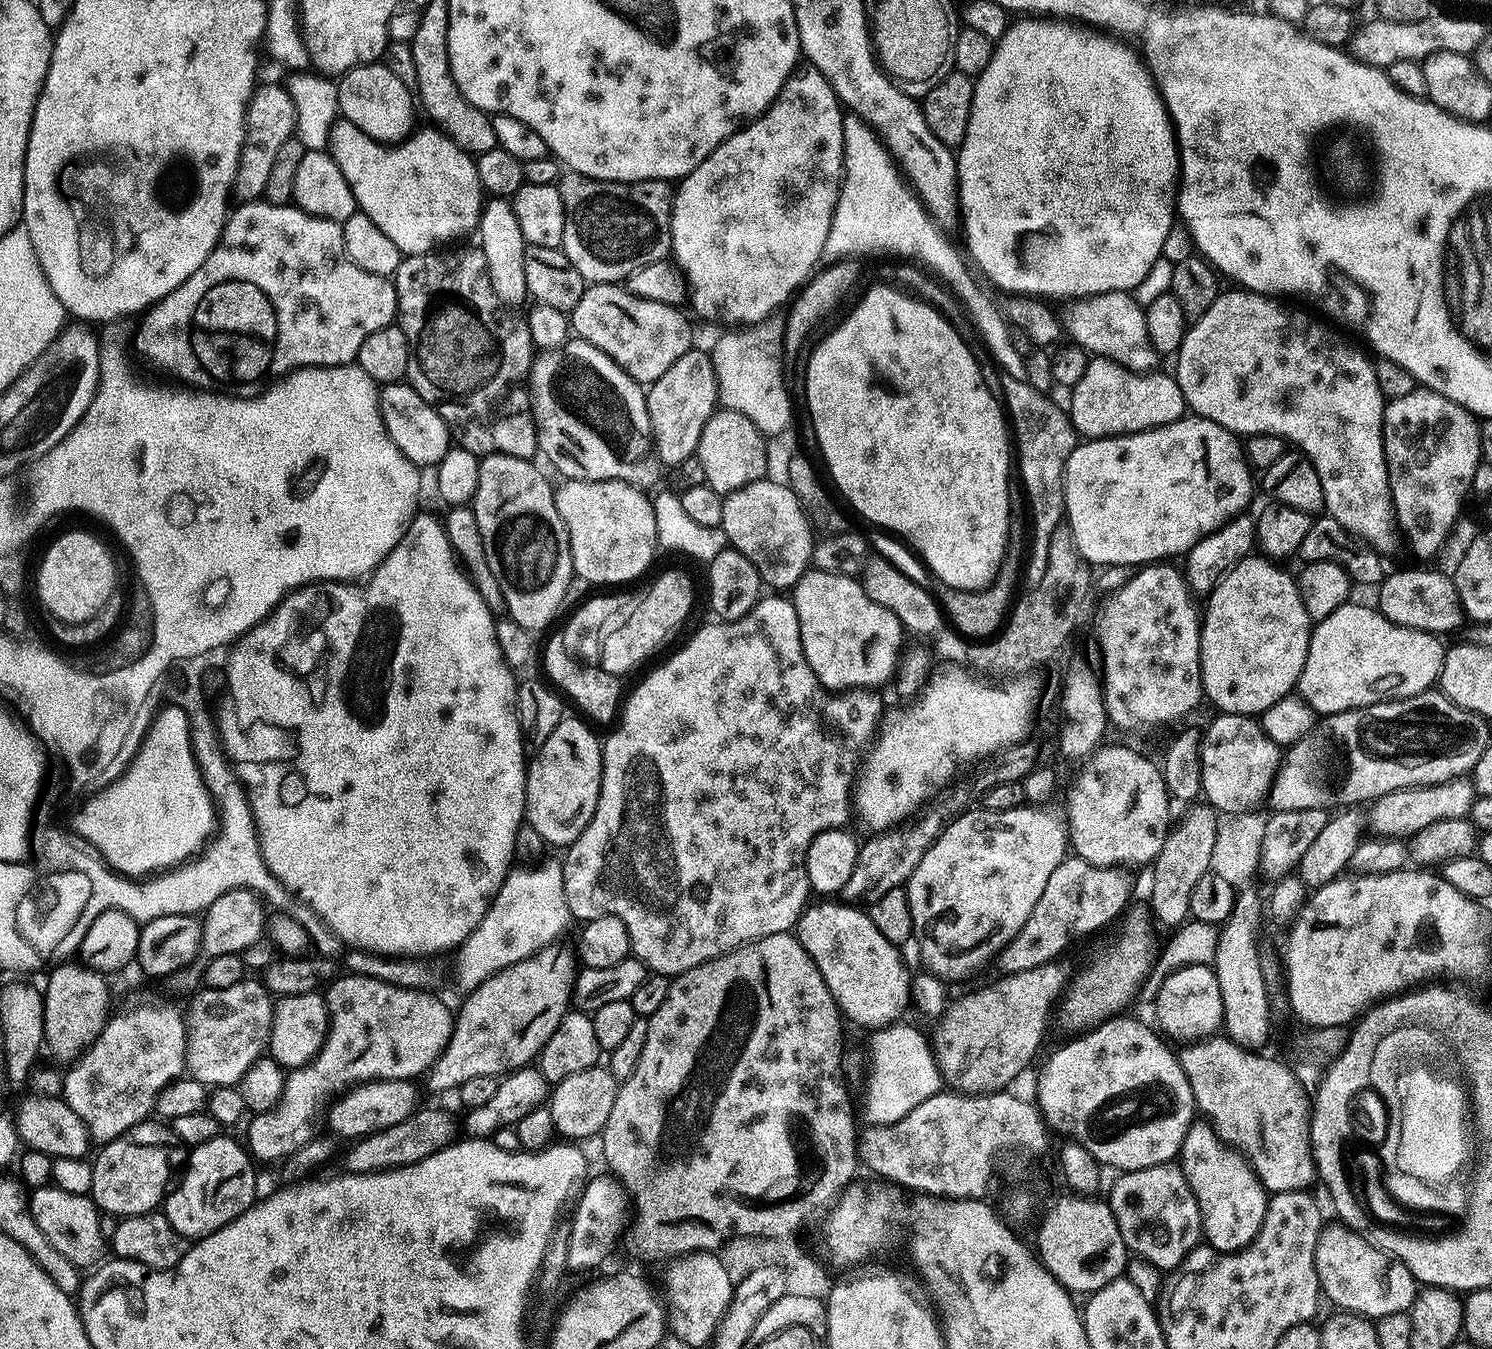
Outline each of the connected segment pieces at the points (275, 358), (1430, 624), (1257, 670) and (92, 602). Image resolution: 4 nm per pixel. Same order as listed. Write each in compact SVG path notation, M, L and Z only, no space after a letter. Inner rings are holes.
M244 202L236 207L231 209L228 221L224 223L224 233L216 243L216 248L206 258L206 262L202 262L202 266L198 266L198 270L194 270L194 274L190 274L190 278L186 278L182 286L178 286L170 294L166 294L166 298L147 309L136 344L134 340L135 349L137 346L148 359L161 364L178 379L185 380L188 383L185 385L195 386L200 390L215 390L229 396L246 396L250 392L248 384L254 383L255 380L279 378L296 371L297 368L333 368L350 364L355 361L362 342L366 342L366 338L370 338L374 330L389 327L397 319L395 283L387 276L362 270L362 266L358 266L348 257L344 249L343 223L311 216L309 212L303 212L291 203Z
M1404 568L1401 572L1389 571L1378 586L1380 592L1375 603L1387 620L1398 626L1422 630L1433 634L1445 634L1455 628L1463 629L1466 624L1464 607L1456 589L1455 579L1432 568ZM1464 624L1464 625L1463 625Z
M1263 554L1243 556L1207 593L1208 605L1202 608L1200 625L1200 665L1204 695L1220 707L1221 713L1259 717L1270 710L1278 698L1293 695L1300 683L1314 622L1306 614L1306 606L1302 606L1297 577L1280 568L1283 567L1279 563Z
M68 532L60 536L48 548L44 561L40 564L40 573L36 576L36 588L40 591L40 600L50 615L62 624L81 624L104 607L112 592L117 591L116 564L108 553L108 548L96 536L88 532Z

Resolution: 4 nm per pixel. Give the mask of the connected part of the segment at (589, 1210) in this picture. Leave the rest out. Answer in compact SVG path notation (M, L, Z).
M612 1174L596 1176L588 1185L583 1185L584 1193L576 1204L576 1213L570 1217L569 1269L596 1268L616 1248L620 1236L625 1235L626 1221L630 1216L630 1196L624 1184Z

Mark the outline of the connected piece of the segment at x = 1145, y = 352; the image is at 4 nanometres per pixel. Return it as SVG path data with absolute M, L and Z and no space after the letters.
M1107 292L1073 299L1062 311L1062 328L1070 335L1071 343L1078 345L1093 357L1105 356L1108 360L1118 362L1132 372L1151 372L1157 367L1158 353L1150 342L1150 334L1146 334L1146 318L1144 308L1140 306L1132 292Z

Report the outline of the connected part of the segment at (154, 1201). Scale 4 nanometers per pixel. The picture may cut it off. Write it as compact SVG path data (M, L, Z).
M149 1118L103 1145L96 1160L91 1161L94 1182L90 1193L101 1213L123 1218L157 1211L170 1188L172 1152L168 1147L177 1140L167 1123Z

